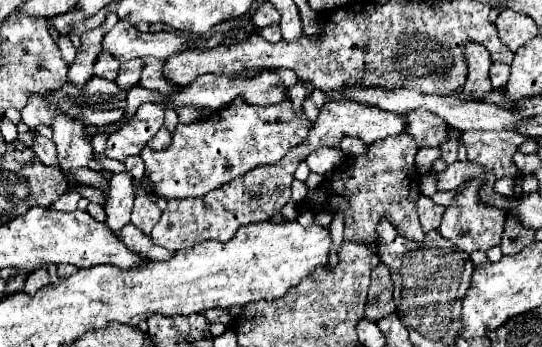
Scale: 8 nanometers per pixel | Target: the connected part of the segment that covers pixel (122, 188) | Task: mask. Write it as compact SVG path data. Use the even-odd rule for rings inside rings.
M129 172L123 174L113 174L109 180L109 192L107 192L107 202L105 202L105 224L111 228L113 234L119 234L125 224L129 224L135 192L131 186L133 176Z

